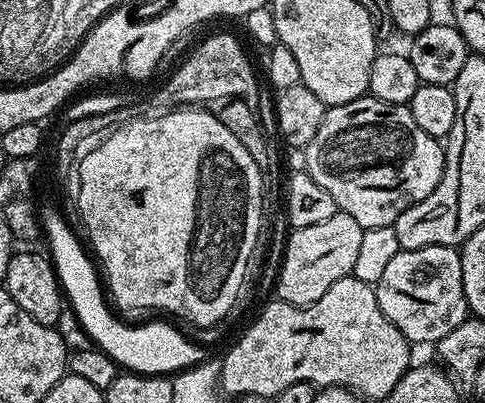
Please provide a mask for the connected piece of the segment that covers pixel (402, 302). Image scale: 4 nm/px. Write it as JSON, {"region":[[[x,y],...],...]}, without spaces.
{"region":[[[448,244],[397,252],[383,270],[375,291],[383,314],[414,345],[436,345],[467,318],[461,253]]]}

